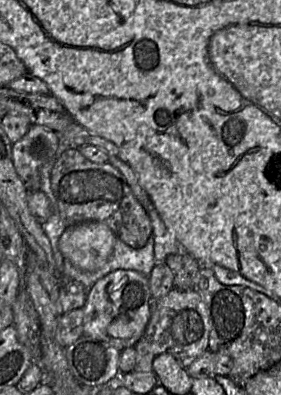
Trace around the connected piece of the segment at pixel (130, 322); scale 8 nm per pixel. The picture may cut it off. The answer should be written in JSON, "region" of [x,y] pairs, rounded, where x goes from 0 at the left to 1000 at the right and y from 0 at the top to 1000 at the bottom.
{"region":[[[423,681],[384,691],[331,722],[295,777],[292,848],[320,851],[423,889],[477,878],[534,808],[541,754],[527,701],[477,684]]]}

